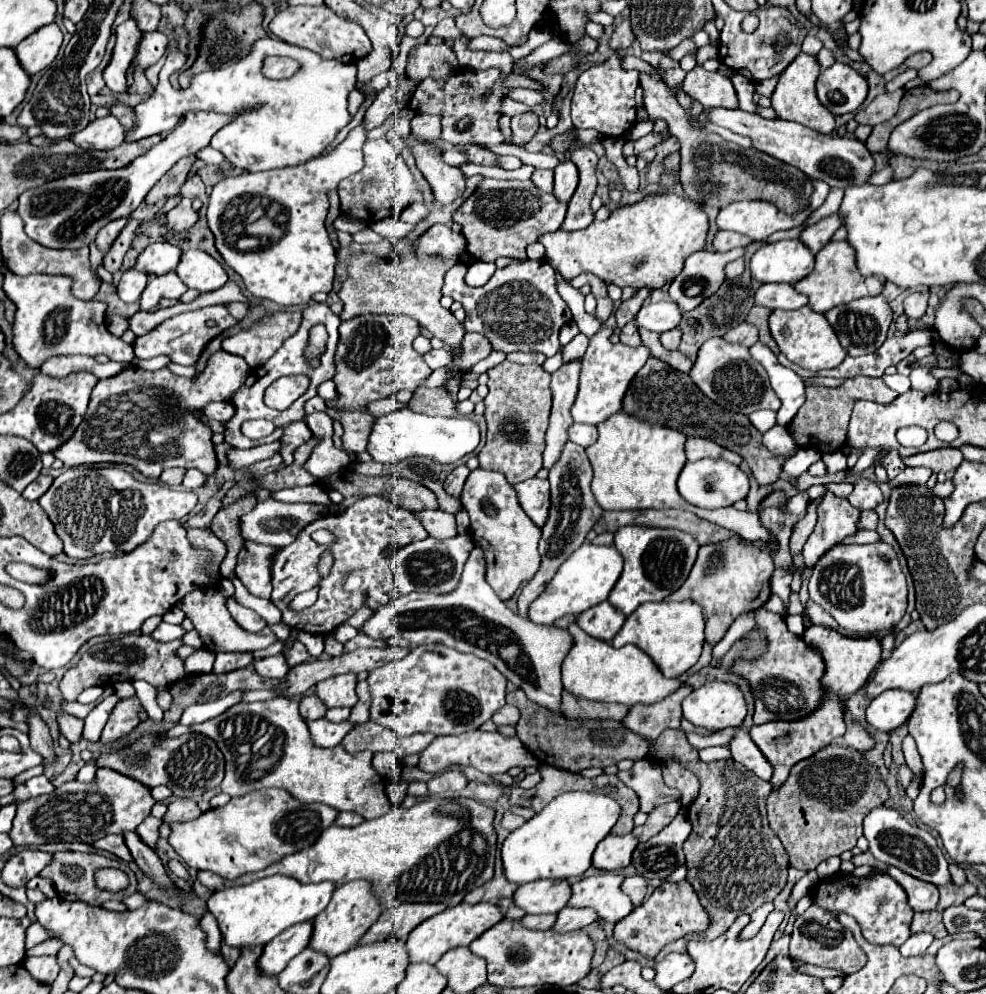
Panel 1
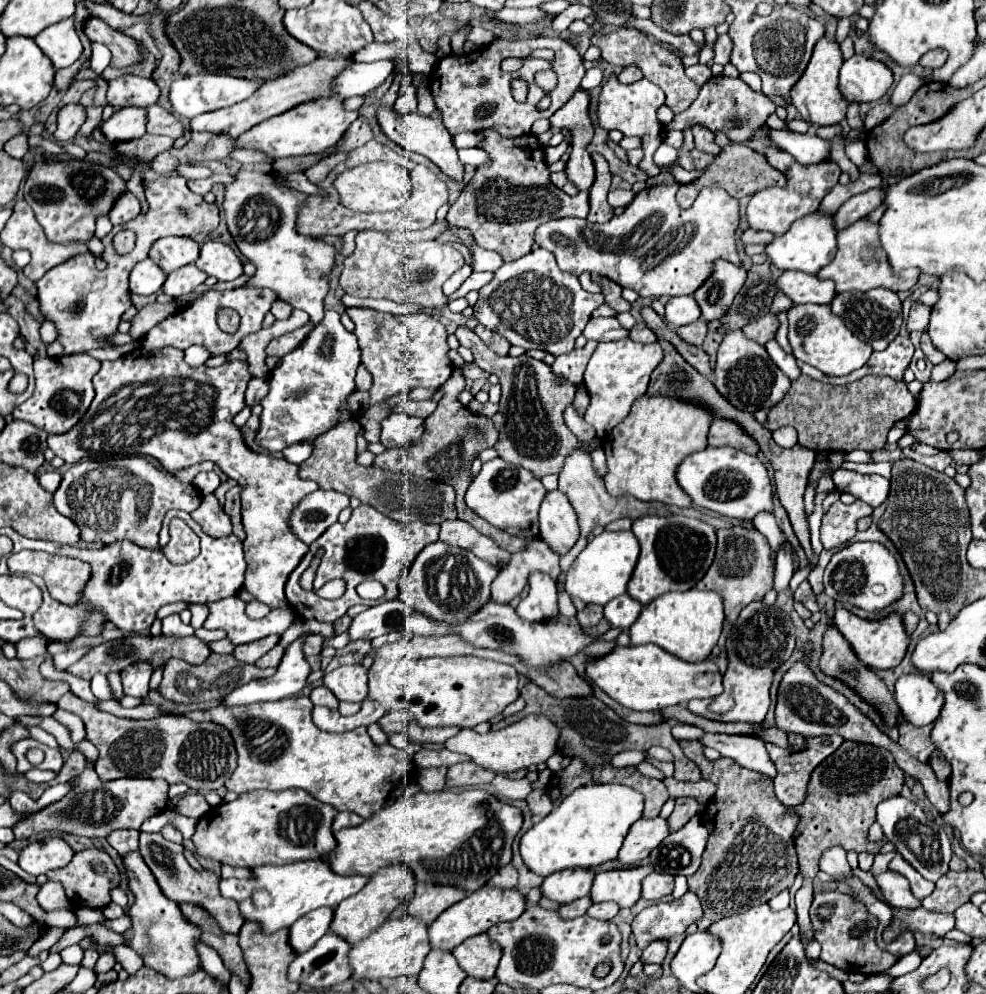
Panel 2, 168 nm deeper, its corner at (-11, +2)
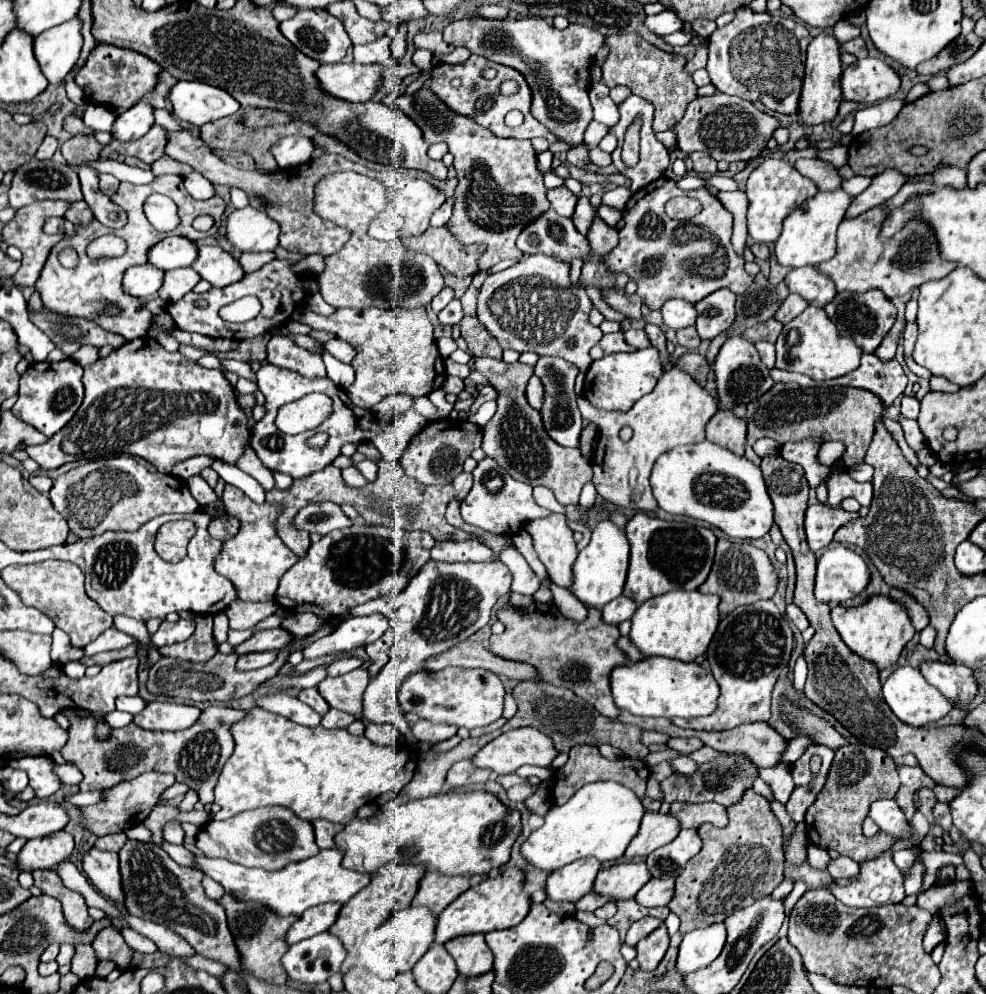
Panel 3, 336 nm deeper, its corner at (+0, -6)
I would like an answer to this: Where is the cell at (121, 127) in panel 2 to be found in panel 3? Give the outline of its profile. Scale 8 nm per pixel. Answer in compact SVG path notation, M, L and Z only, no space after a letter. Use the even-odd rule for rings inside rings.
M139 102L133 108L129 108L127 112L123 112L121 116L117 116L115 124L113 124L113 138L117 140L137 140L141 136L145 136L149 132L149 128L155 124L155 116L153 116L153 106Z

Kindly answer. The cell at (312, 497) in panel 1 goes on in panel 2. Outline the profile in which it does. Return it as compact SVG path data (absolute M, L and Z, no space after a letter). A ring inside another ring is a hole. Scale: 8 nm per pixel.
M136 348L114 362L102 362L100 372L94 376L96 398L92 400L90 410L66 434L48 436L48 448L68 464L76 464L80 458L110 460L116 456L142 454L156 458L168 472L176 472L204 460L214 462L228 478L234 478L240 486L244 486L242 524L246 532L244 558L248 562L244 588L260 602L272 608L282 608L288 604L284 596L284 584L296 564L300 564L300 558L308 552L308 546L292 534L288 516L306 494L318 490L320 486L300 480L300 476L296 476L296 464L288 464L288 460L274 458L270 454L254 454L242 442L242 434L232 424L232 418L246 406L246 386L250 378L248 362L242 360L230 360L218 368L192 368L184 362L184 353L179 349L162 348L158 352L146 352L144 348Z

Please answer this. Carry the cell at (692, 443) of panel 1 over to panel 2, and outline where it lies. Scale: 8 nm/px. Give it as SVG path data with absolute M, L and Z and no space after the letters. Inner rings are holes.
M714 420L708 432L708 446L720 448L720 446L730 446L730 448L740 448L742 452L748 452L752 456L758 454L758 444L742 432L742 428L730 420Z

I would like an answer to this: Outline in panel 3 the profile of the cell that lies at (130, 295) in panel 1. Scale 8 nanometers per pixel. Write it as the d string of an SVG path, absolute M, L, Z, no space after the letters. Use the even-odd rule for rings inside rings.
M149 262L143 266L131 266L123 278L123 290L137 298L149 298L157 294L157 290L161 288L161 280L163 272Z

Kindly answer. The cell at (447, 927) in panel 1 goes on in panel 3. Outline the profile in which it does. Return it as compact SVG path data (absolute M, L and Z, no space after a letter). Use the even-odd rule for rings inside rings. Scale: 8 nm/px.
M507 868L497 878L487 878L481 884L465 890L457 900L453 900L437 920L435 942L445 944L451 938L493 932L517 926L531 908L531 896L525 892L525 872L521 868Z

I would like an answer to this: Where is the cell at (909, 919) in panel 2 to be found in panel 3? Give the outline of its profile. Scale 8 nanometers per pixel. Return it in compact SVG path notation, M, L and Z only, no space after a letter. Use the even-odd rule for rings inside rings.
M935 916L933 922L927 928L927 934L925 934L925 952L931 954L933 948L937 944L941 944L943 940L945 940L945 924L943 924L943 920L939 916Z

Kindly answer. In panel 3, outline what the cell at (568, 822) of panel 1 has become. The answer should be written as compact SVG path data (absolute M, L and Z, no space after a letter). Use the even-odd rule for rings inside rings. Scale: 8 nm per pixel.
M617 782L585 784L563 806L551 806L545 816L545 824L531 832L527 842L521 846L521 852L533 866L547 872L563 868L585 856L595 856L601 862L617 860L625 854L633 836L637 836L643 814L643 804L631 788Z

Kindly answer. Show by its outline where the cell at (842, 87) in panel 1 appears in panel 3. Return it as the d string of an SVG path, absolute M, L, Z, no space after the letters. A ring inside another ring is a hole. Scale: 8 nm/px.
M863 58L847 66L841 76L843 98L873 104L891 98L901 86L899 74L877 58Z

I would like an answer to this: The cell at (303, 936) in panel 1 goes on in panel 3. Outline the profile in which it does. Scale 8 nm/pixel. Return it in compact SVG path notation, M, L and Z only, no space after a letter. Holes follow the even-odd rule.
M317 904L317 908L309 908L289 928L287 944L295 944L299 940L305 940L329 930L329 926L337 920L339 910L341 910L341 904Z

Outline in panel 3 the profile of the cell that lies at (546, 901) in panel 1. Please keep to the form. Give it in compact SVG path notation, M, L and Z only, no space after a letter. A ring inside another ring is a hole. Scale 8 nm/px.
M591 856L585 860L577 860L577 864L569 864L557 872L551 872L547 878L547 896L555 902L563 902L563 900L577 902L581 896L585 896L593 890L593 880L599 870L601 870L601 862L593 860L593 856Z

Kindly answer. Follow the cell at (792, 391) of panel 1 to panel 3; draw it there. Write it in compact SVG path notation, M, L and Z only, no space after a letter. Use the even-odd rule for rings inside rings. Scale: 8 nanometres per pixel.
M761 340L761 342L757 342L755 346L757 346L757 352L759 352L761 360L765 362L765 366L767 366L767 368L773 368L773 366L775 366L775 344Z

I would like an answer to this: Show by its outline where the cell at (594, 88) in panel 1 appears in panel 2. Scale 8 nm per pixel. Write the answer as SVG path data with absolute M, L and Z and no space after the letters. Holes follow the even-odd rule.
M610 74L602 82L602 90L600 90L600 96L598 96L596 116L598 116L598 124L602 128L616 128L624 136L640 136L642 138L642 142L644 142L642 148L644 148L646 156L640 162L640 168L648 176L656 176L660 172L658 166L652 162L652 154L660 146L660 142L662 142L662 130L664 130L662 124L656 118L656 108L660 104L664 104L664 92L656 84L652 84L646 78L642 78L642 80L634 82L634 84L622 84L616 74Z

